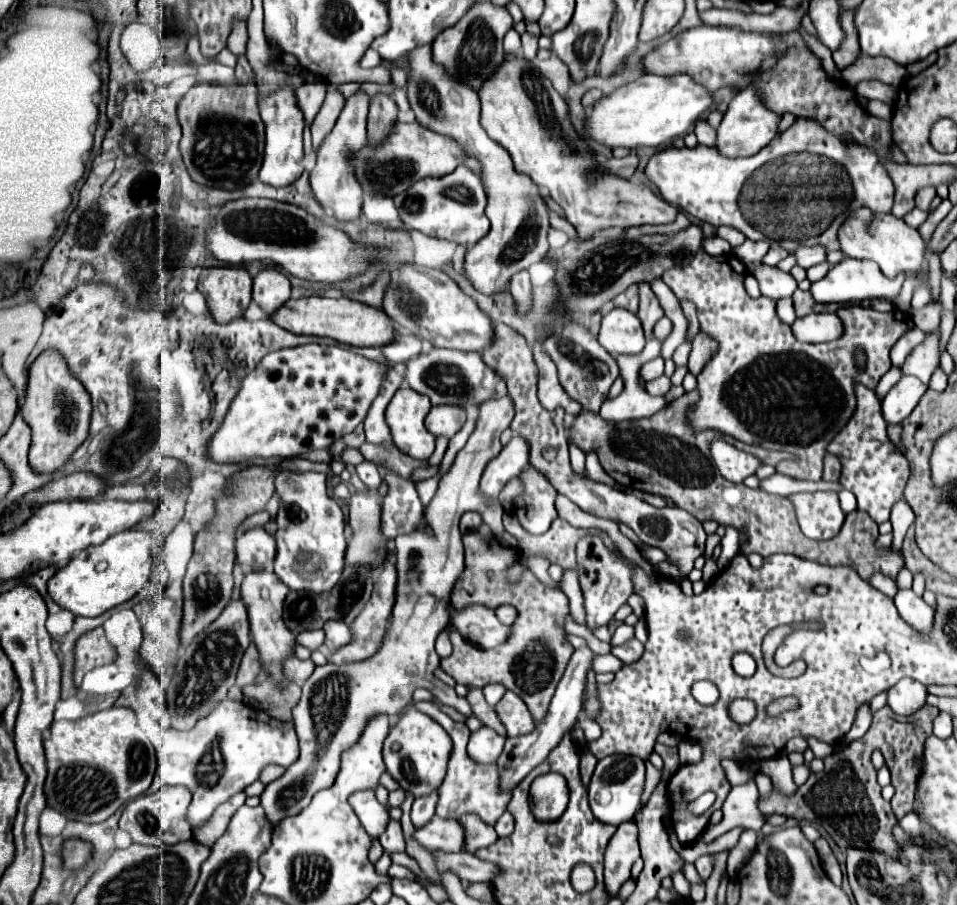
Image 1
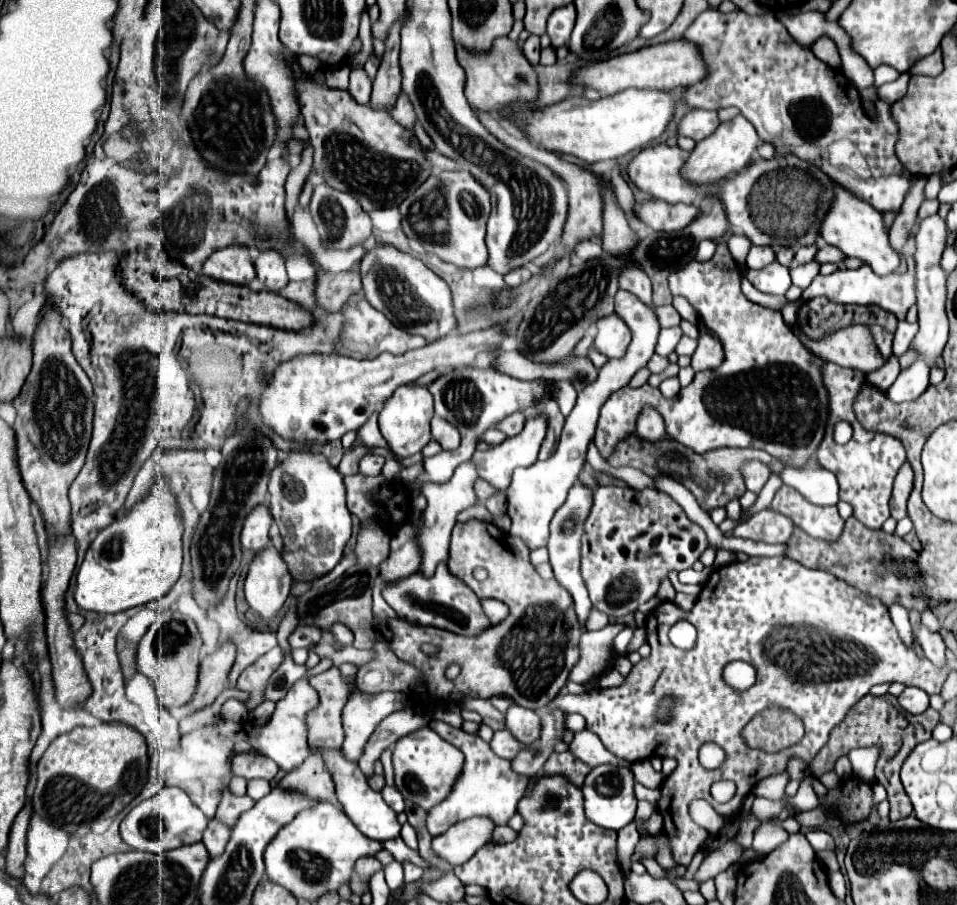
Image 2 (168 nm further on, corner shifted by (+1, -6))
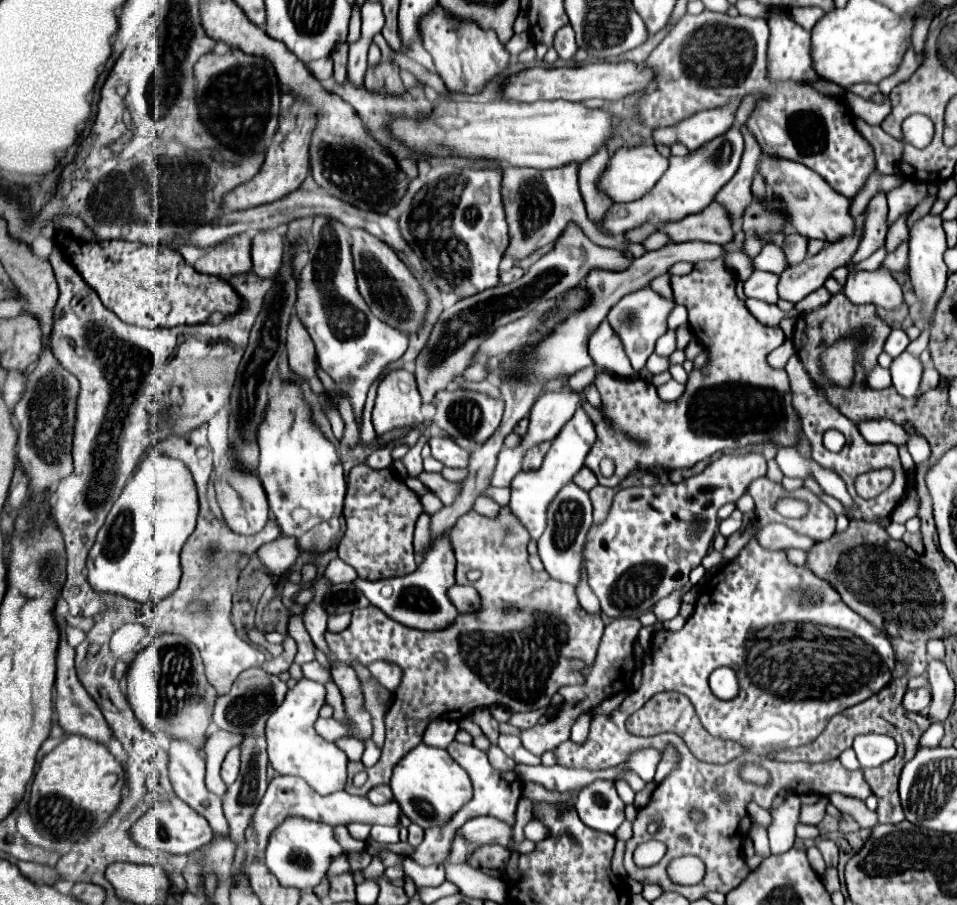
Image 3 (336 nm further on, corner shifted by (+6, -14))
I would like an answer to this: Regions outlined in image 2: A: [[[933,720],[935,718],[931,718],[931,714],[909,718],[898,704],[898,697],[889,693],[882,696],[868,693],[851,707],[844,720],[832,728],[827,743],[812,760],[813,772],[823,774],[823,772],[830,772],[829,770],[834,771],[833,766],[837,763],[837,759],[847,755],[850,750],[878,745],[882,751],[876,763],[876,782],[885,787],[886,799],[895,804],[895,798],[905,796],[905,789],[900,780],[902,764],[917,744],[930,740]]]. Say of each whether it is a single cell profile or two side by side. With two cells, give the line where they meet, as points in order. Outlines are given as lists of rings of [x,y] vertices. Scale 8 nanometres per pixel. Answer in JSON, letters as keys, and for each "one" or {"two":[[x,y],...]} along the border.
{"A":"one"}

